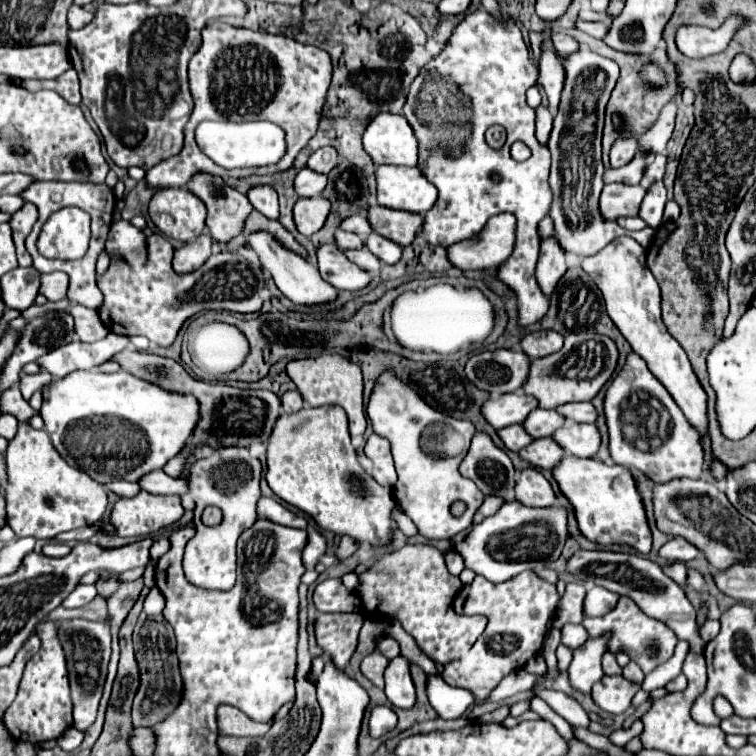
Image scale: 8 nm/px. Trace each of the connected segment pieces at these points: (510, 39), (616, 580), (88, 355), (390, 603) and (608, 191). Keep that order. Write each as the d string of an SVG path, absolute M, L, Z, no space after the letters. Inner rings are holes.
M475 10L467 14L463 22L459 22L453 28L453 34L447 40L445 48L421 68L421 74L417 74L417 78L413 80L409 98L405 100L405 106L403 106L403 116L407 118L409 126L413 126L415 138L419 142L417 168L439 190L439 198L435 206L425 214L425 226L421 228L425 240L445 248L451 242L475 238L485 228L485 222L491 216L497 216L503 212L517 216L517 246L513 254L499 266L499 278L517 296L517 324L519 326L535 326L547 314L547 306L549 306L549 300L541 294L535 282L535 264L539 258L539 244L541 244L537 236L537 222L547 216L549 204L551 204L551 190L547 184L551 158L549 158L549 150L541 146L535 138L535 110L529 108L525 102L525 92L531 86L537 86L537 68L531 60L529 48L523 42L521 30L517 28L515 20L511 18L511 24L503 24L487 10ZM427 72L431 72L433 76L437 74L435 78L439 76L449 78L453 84L457 84L459 90L445 92L439 84L433 84L429 90L425 90L423 82L427 82ZM493 124L501 124L507 130L507 142L499 150L491 148L483 136L485 130ZM515 140L527 142L527 146L531 148L533 154L527 162L515 162L509 156L509 148ZM491 172L499 172L503 180L495 184L491 180Z
M577 550L567 560L567 572L581 582L597 582L597 586L603 586L621 596L629 596L631 600L637 602L637 606L645 614L665 622L677 634L679 640L689 642L689 650L697 650L697 654L703 652L705 642L699 636L695 608L687 600L683 588L679 584L675 584L667 574L663 574L663 570L655 562L651 562L639 554L609 552L609 550L595 550L595 552Z
M107 334L107 338L85 344L85 342L71 342L67 346L59 346L57 350L41 356L37 364L47 370L53 378L63 378L75 370L93 370L99 364L107 362L111 356L121 352L129 344L127 336Z
M407 544L375 560L369 570L359 574L355 592L367 618L389 616L389 620L399 620L403 630L415 638L417 646L433 662L445 666L467 654L487 626L487 618L483 616L461 616L453 610L453 598L461 588L461 580L447 572L443 552L429 544Z
M607 184L599 198L599 212L603 218L609 220L617 220L619 216L637 216L643 196L645 188L641 184Z

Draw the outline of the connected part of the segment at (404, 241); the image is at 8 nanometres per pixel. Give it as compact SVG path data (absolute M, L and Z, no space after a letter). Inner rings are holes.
M369 206L367 218L369 218L369 224L373 226L373 232L389 238L391 242L397 242L399 246L411 244L415 238L415 232L423 224L419 214L391 210L385 206Z

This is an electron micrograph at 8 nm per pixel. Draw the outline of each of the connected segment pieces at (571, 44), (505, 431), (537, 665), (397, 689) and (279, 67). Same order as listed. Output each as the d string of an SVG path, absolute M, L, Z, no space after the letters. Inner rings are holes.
M553 34L553 46L559 50L559 54L571 54L579 48L577 42L565 34Z
M513 424L513 426L507 426L507 428L501 428L497 430L497 436L501 438L501 442L505 444L507 450L513 450L513 452L519 452L523 446L527 446L533 438L521 428L521 424Z
M541 654L533 656L533 658L531 658L531 660L525 664L525 670L534 675L544 675L547 672L547 666L545 666L545 660L543 660L543 656L541 656Z
M397 656L389 662L385 670L385 694L393 706L411 708L415 704L415 692L411 690L415 690L415 686L409 674L409 660Z
M213 22L209 26L203 28L201 32L203 36L203 44L199 48L199 52L191 58L189 62L189 86L191 86L191 96L195 102L195 110L185 126L185 142L179 154L175 154L173 158L167 158L165 162L159 162L157 166L153 166L151 170L147 170L147 182L149 186L185 186L193 174L205 170L207 174L215 174L215 176L247 176L247 174L273 174L279 170L287 170L297 152L309 142L309 138L317 132L317 122L319 122L319 114L321 114L321 106L331 82L331 60L329 54L325 50L319 50L315 46L309 44L301 44L293 38L287 36L275 36L275 34L267 34L267 32L253 32L247 28L237 28L237 26L229 26L223 22ZM205 120L231 120L231 122L239 122L239 120L269 120L277 126L281 126L285 130L285 144L287 144L287 152L285 158L281 158L281 162L263 166L265 170L257 170L257 168L239 168L239 170L223 170L221 166L217 166L215 162L211 162L195 144L195 128L205 122Z

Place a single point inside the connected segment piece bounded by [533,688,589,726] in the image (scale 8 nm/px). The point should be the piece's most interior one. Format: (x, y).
(564, 706)

